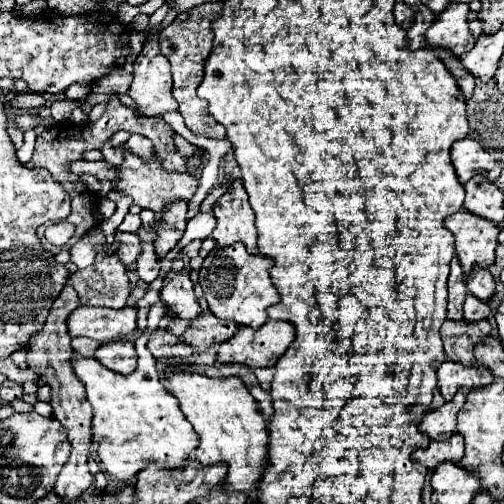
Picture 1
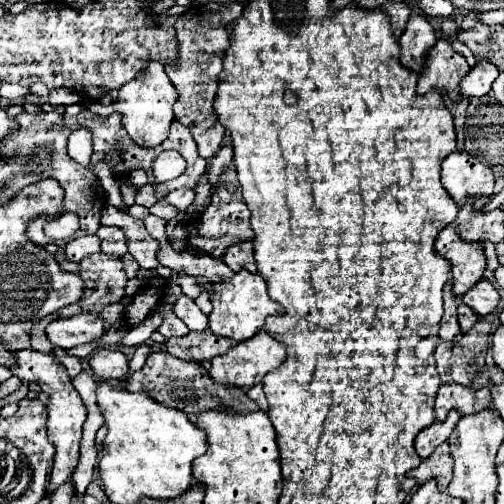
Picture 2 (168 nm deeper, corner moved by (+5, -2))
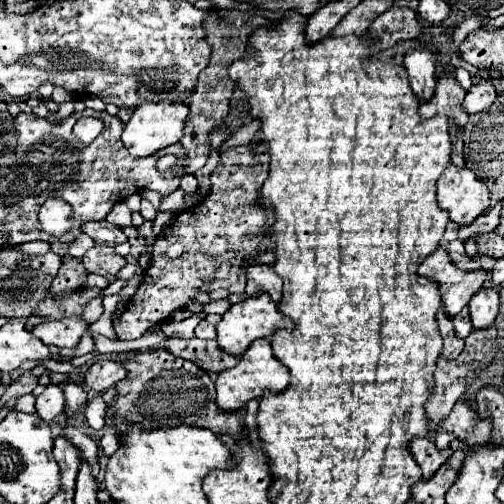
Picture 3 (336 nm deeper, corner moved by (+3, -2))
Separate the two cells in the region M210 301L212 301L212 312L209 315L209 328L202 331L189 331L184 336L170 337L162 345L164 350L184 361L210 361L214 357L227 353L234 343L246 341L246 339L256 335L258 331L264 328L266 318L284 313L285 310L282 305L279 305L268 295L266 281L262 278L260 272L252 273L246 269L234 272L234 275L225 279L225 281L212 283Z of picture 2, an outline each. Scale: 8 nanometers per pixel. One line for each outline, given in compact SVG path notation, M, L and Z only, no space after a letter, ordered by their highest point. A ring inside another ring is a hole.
M246 269L234 272L234 275L225 279L225 281L212 283L210 301L212 301L212 312L209 315L209 329L219 336L231 337L234 343L250 339L264 328L266 318L284 313L285 310L282 305L279 305L268 295L266 281L262 278L260 272L252 273Z
M207 328L202 331L189 331L184 336L170 337L162 347L178 359L203 362L222 356L233 344L231 337L219 336Z

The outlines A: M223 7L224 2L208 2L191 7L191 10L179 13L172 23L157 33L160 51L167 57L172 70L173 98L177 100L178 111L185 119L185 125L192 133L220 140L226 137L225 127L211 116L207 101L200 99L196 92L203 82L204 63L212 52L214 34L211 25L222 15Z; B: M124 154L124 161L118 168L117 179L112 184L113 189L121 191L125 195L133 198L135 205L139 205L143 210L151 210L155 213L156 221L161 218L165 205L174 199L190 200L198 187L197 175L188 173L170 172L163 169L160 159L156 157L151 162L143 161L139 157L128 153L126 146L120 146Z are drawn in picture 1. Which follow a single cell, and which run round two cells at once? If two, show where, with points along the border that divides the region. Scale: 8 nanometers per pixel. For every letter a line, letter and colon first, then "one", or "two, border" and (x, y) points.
A: one
B: one

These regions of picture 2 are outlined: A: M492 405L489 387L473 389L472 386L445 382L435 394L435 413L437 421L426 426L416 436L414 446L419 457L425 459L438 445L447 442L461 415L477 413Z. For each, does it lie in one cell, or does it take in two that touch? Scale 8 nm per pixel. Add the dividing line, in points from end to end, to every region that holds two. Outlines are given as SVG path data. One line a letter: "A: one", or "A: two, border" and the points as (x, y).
A: two, border (461, 414), (453, 408), (444, 419), (437, 420)

